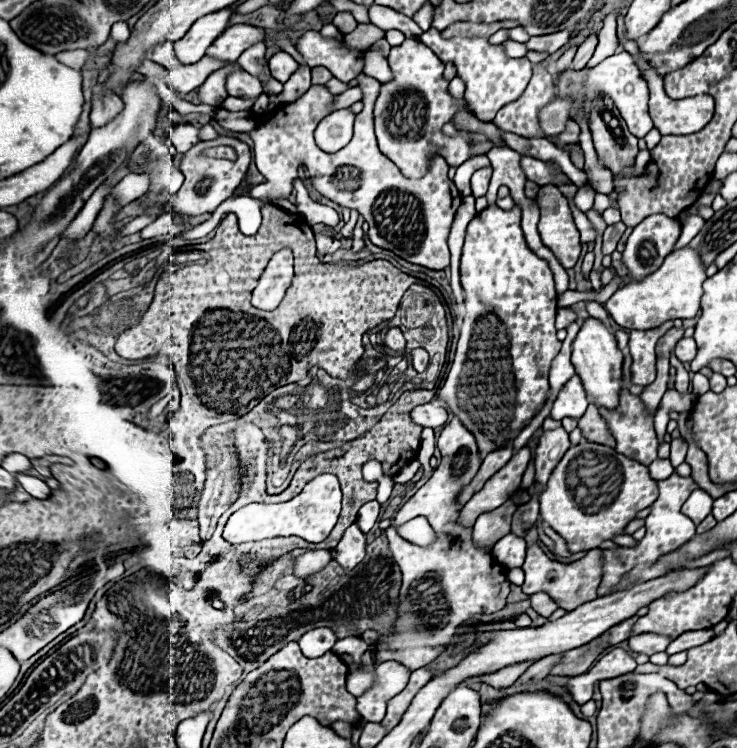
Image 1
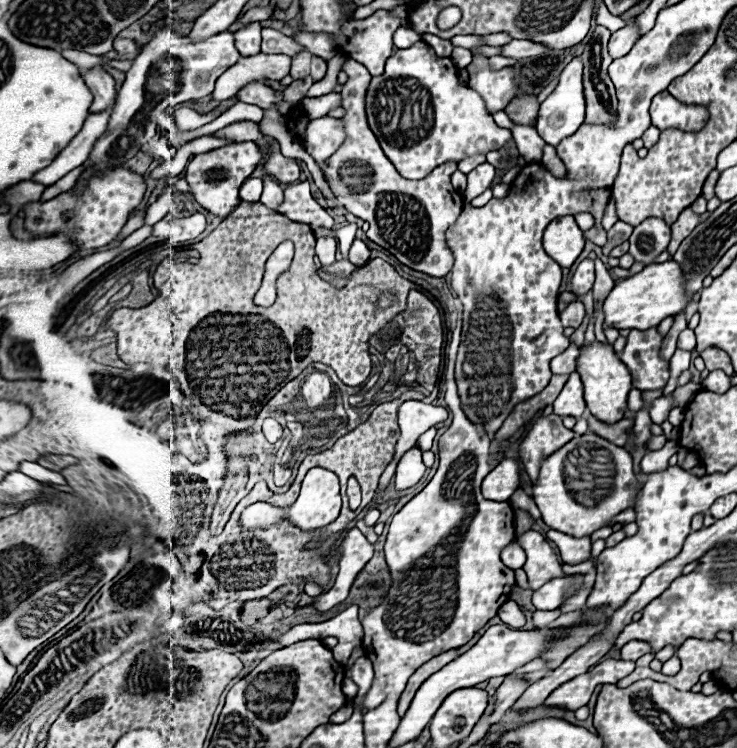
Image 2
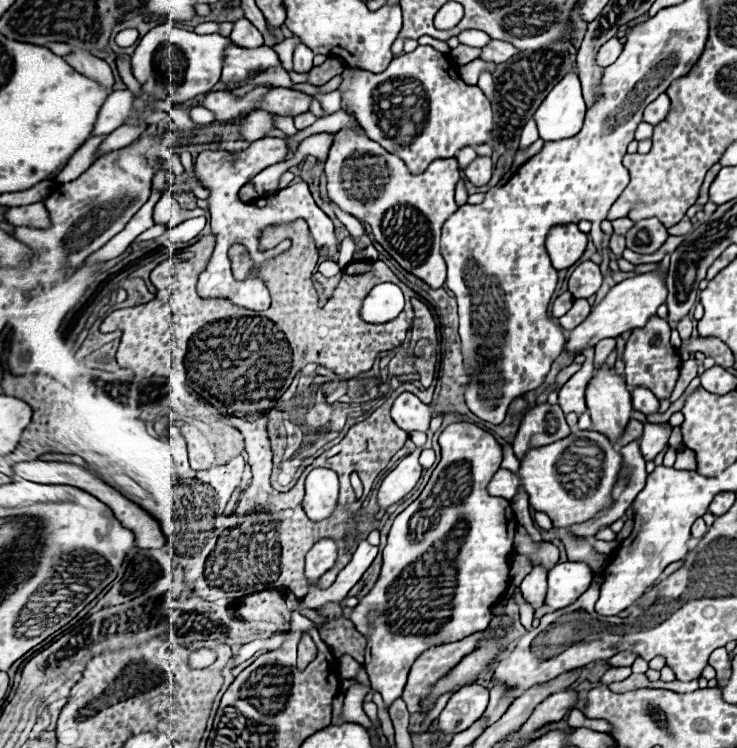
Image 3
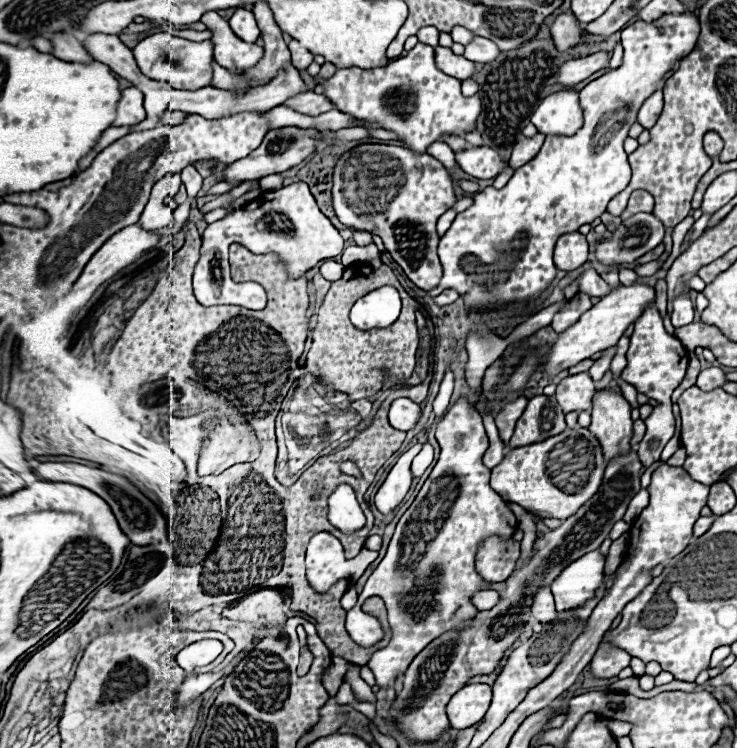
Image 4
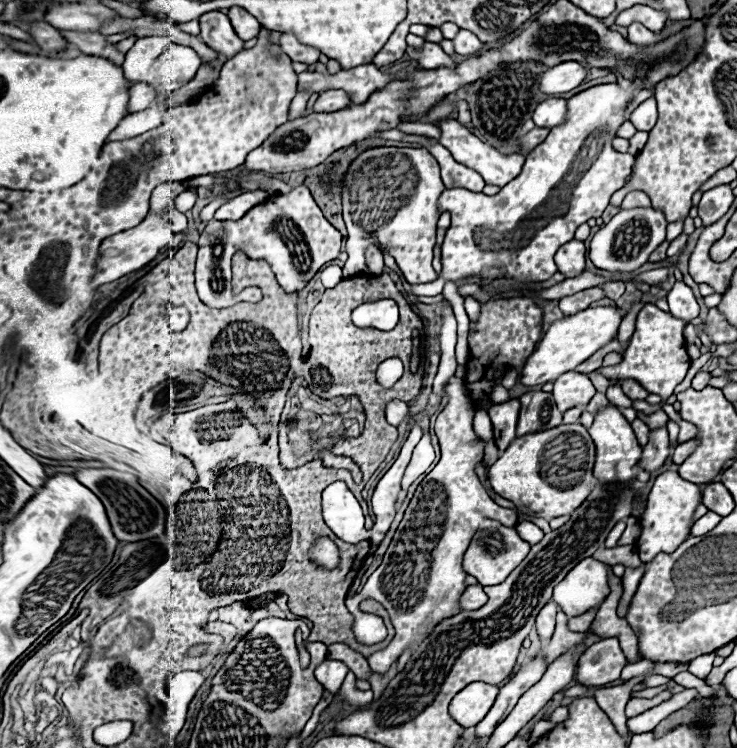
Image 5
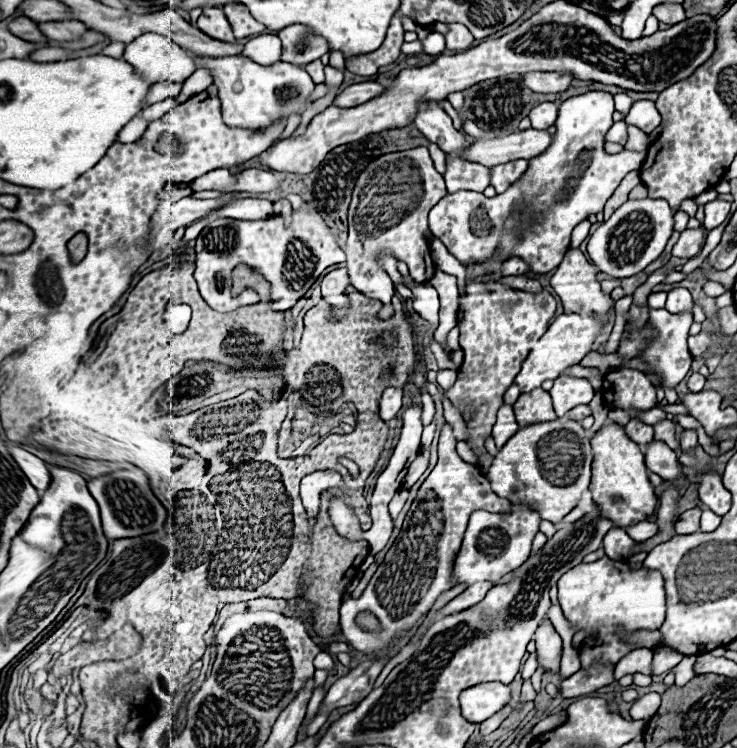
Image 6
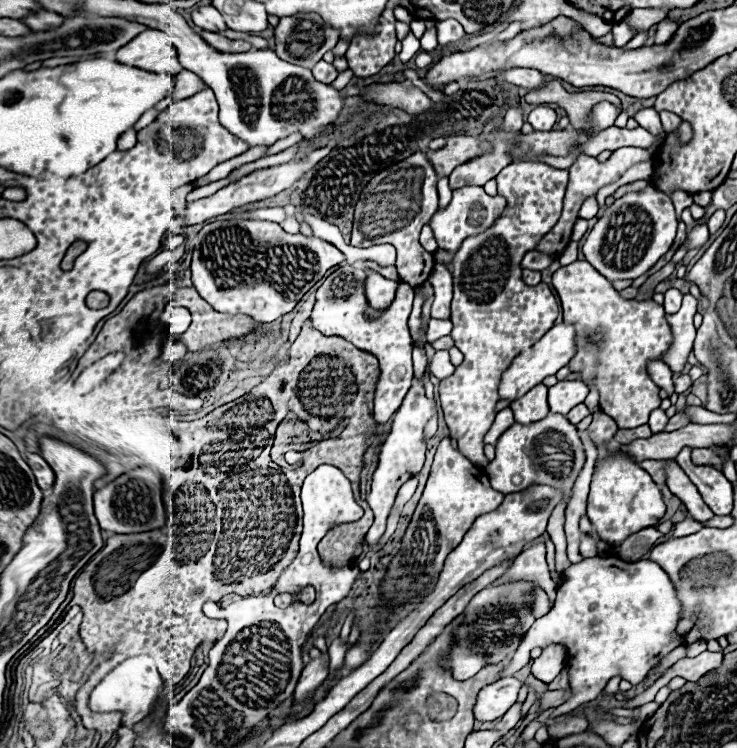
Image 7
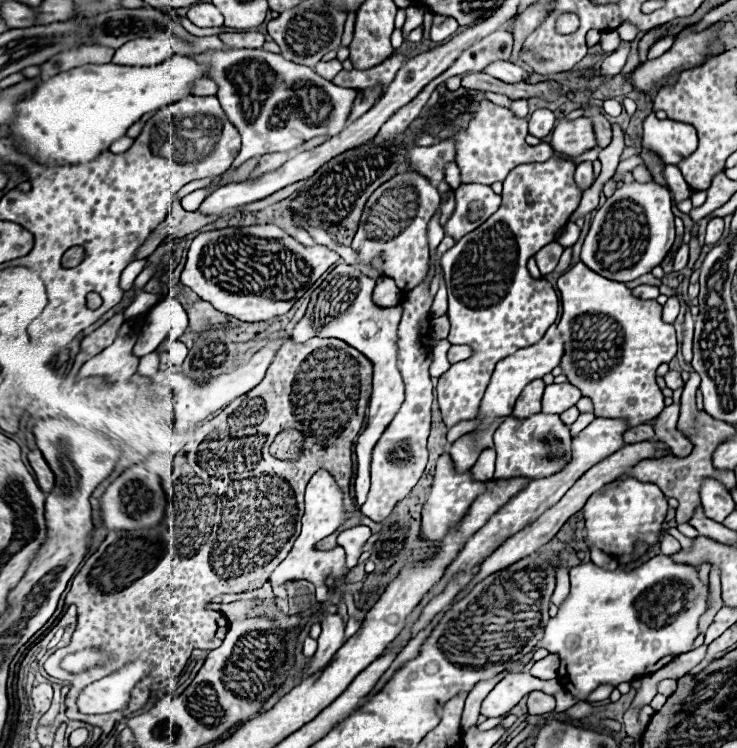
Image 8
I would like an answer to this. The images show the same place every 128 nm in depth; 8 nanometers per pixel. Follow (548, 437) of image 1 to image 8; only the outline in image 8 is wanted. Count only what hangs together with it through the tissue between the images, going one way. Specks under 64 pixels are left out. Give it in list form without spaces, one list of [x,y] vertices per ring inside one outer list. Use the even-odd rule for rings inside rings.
[[[542,380],[530,382],[530,384],[522,390],[522,396],[518,398],[518,402],[516,402],[516,406],[514,406],[514,416],[526,418],[526,416],[532,416],[532,414],[540,412],[544,386],[546,386],[546,384],[544,384]]]

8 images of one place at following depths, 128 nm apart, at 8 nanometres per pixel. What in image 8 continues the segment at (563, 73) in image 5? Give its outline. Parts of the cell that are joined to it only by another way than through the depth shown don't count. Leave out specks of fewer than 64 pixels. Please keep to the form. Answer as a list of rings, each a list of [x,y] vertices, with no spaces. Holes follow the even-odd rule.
[[[494,60],[484,68],[486,74],[502,80],[502,82],[522,82],[526,70],[508,62],[508,60]]]

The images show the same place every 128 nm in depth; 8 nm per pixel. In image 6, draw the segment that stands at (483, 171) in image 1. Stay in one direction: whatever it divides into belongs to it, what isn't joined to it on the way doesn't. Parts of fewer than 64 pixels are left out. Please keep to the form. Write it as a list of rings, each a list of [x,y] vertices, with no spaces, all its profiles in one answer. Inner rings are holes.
[[[420,102],[416,112],[416,128],[446,154],[466,148],[464,134],[452,126],[450,116],[434,102]],[[512,160],[508,164],[498,164],[496,168],[492,168],[490,184],[500,194],[506,188],[510,188],[510,184],[514,184],[516,180],[520,180],[522,174],[526,174],[526,170],[528,170],[528,162],[526,160]]]

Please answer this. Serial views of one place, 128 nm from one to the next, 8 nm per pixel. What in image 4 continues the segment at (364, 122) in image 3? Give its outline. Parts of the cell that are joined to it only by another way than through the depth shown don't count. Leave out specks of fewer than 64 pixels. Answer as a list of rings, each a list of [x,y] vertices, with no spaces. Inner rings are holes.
[[[418,42],[404,58],[392,60],[388,66],[382,68],[346,68],[346,70],[336,70],[334,76],[322,80],[316,78],[316,84],[324,86],[324,94],[338,106],[340,112],[350,114],[360,120],[376,120],[380,122],[386,130],[394,130],[398,136],[402,136],[402,144],[410,148],[412,152],[426,152],[426,148],[440,138],[440,134],[466,134],[476,128],[476,118],[482,110],[480,98],[464,98],[460,92],[460,80],[446,76],[440,72],[434,64],[434,48],[428,44]]]

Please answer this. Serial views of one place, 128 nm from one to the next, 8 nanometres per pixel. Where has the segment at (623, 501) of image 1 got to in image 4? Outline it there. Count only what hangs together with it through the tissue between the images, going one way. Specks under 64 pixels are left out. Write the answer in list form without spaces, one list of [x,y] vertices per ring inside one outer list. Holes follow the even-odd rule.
[[[566,428],[566,432],[552,436],[550,440],[542,440],[526,448],[508,450],[504,460],[492,468],[490,486],[506,502],[516,502],[534,516],[566,520],[598,492],[604,468],[606,464],[602,458],[602,448],[594,438],[594,434],[590,434],[586,428],[572,428],[572,430]]]

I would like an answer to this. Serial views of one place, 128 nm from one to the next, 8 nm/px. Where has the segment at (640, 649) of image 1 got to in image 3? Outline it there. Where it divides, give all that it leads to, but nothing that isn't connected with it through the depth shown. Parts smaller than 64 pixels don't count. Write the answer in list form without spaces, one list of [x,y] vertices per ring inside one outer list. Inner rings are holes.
[[[618,652],[616,656],[608,658],[606,662],[612,666],[612,668],[618,668],[618,666],[632,666],[632,662],[636,660],[636,656],[632,652]]]

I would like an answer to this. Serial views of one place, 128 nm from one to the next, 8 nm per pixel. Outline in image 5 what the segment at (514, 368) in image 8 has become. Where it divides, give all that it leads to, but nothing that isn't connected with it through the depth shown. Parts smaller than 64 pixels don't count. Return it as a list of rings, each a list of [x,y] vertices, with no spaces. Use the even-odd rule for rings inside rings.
[[[596,306],[596,308],[586,308],[578,314],[564,316],[560,320],[552,322],[552,326],[546,330],[546,334],[540,340],[534,354],[528,358],[528,362],[520,374],[520,382],[524,386],[546,384],[546,382],[554,382],[562,372],[574,370],[578,364],[588,360],[598,348],[606,346],[616,336],[620,320],[622,318],[618,314],[618,308]]]

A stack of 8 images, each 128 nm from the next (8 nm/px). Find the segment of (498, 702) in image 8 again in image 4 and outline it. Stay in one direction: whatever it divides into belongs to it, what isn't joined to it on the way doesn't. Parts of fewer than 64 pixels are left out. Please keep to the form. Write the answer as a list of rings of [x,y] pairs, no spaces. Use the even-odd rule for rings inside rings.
[[[466,684],[460,688],[446,706],[450,726],[456,730],[470,728],[482,720],[492,700],[492,688],[488,684]]]

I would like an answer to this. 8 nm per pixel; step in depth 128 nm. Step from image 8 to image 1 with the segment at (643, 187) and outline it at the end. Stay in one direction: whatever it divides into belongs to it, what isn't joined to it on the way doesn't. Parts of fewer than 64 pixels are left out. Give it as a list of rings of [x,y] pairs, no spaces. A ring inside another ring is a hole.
[[[652,214],[634,226],[622,260],[628,266],[632,280],[640,280],[662,264],[666,254],[672,252],[680,236],[680,222],[662,214]]]

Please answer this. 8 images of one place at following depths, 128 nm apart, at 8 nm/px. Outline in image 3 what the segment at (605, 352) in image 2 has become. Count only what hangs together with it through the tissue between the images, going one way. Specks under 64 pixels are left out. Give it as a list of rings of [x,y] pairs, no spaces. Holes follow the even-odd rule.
[[[602,366],[592,376],[592,380],[586,388],[586,404],[588,404],[590,416],[592,416],[592,430],[602,432],[606,438],[616,442],[622,436],[622,432],[624,432],[624,428],[626,428],[626,424],[630,422],[630,416],[632,416],[632,396],[626,390],[624,376],[620,376],[614,370]]]

